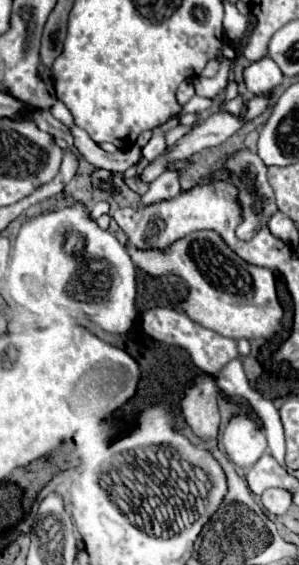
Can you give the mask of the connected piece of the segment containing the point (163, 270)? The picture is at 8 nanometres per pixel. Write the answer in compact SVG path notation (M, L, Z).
M195 231L183 239L177 239L171 247L165 247L163 251L159 249L137 249L131 247L127 243L127 251L133 259L133 263L145 271L151 277L177 277L181 281L187 283L189 293L187 297L179 303L179 309L189 317L195 319L195 323L199 323L201 327L207 327L211 331L217 331L223 337L233 337L233 339L257 339L257 337L273 337L275 331L281 325L283 319L283 309L277 301L277 293L275 293L275 279L273 273L269 269L257 267L257 265L249 265L247 261L243 261L241 257L237 257L227 243L221 239L219 233L215 231Z

